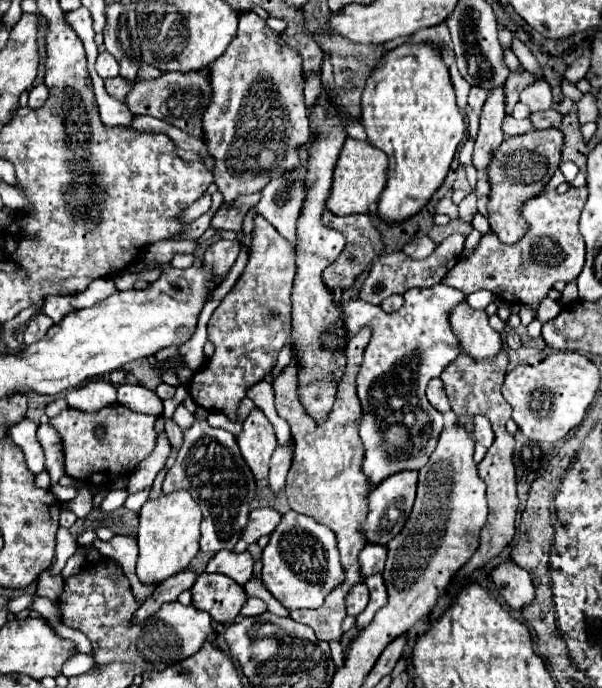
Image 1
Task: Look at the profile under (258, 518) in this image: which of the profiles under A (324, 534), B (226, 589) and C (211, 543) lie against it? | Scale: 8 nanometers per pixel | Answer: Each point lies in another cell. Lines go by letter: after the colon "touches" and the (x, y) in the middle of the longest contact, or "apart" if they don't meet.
A: touches (276, 525)
B: apart
C: touches (243, 530)

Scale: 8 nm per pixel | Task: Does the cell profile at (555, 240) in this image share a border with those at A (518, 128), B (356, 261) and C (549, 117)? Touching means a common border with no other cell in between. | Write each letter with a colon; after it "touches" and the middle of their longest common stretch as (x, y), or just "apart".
A: apart
B: apart
C: apart

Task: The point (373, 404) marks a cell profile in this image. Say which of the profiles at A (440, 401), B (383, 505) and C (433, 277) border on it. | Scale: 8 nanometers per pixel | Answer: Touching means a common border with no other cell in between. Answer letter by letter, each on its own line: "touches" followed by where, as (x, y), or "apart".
A: touches (428, 399)
B: touches (393, 474)
C: touches (421, 288)

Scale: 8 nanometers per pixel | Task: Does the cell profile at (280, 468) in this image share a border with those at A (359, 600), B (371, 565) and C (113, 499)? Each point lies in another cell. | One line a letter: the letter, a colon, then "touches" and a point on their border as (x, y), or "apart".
A: apart
B: apart
C: apart

